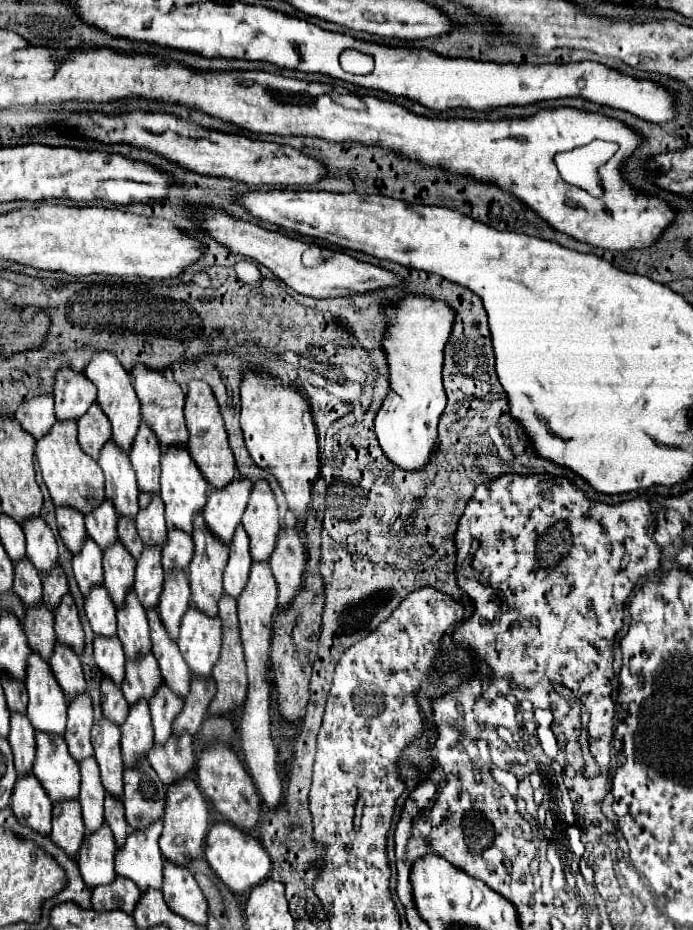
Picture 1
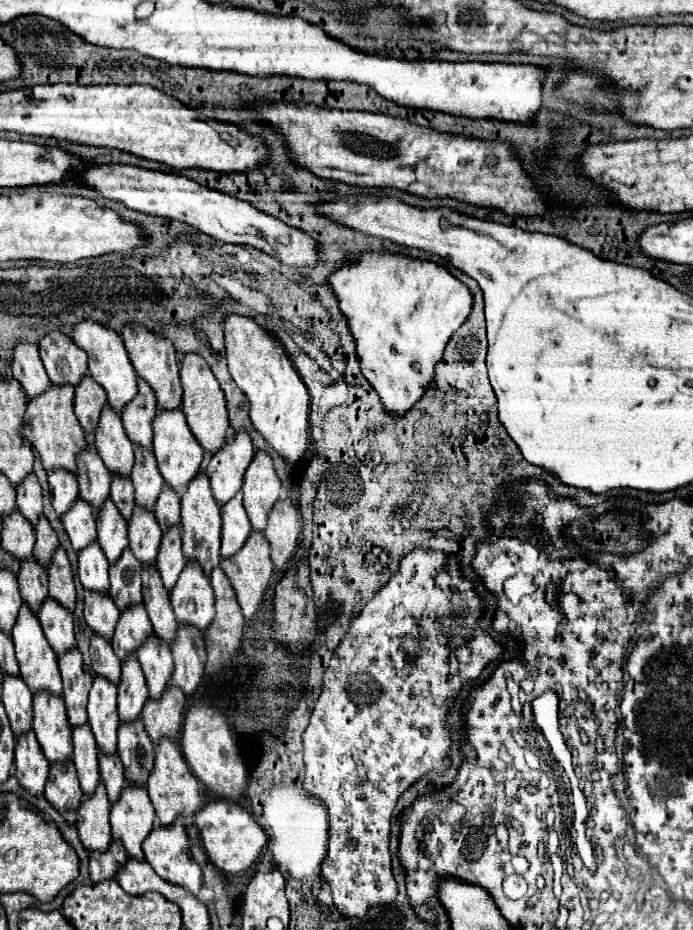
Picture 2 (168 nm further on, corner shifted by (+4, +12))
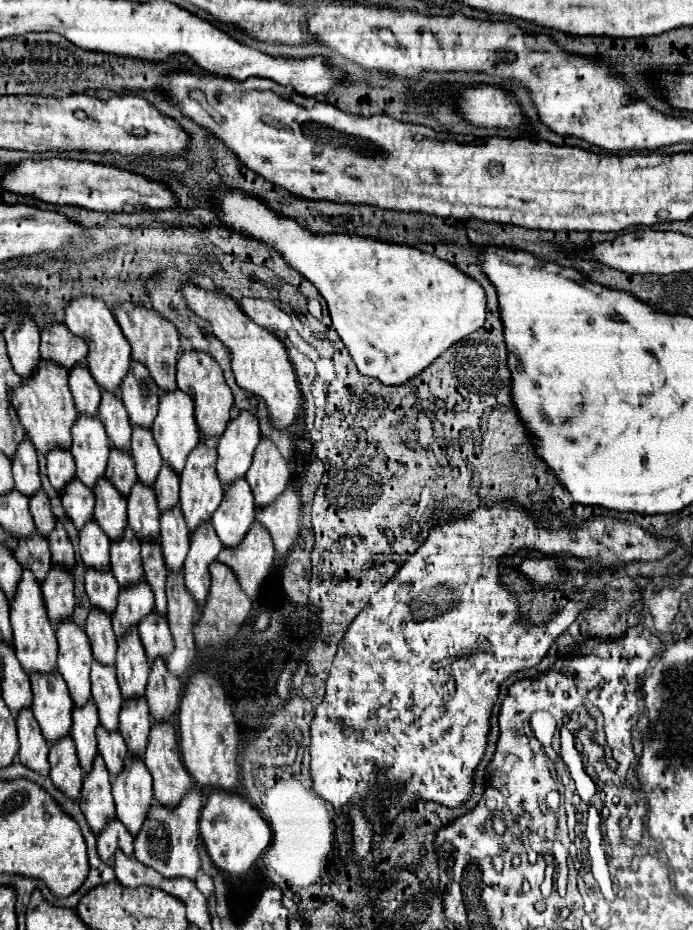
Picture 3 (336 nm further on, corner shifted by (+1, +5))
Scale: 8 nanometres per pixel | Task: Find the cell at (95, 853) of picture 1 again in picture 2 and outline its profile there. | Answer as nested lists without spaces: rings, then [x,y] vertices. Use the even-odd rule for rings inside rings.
[[[99,782],[91,796],[83,796],[77,810],[79,838],[87,850],[107,850],[111,840],[109,826],[109,800],[105,794],[105,784]]]

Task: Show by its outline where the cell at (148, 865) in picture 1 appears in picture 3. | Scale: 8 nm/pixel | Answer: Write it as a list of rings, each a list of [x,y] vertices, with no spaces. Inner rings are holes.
[[[126,757],[124,771],[112,779],[116,819],[136,837],[152,807],[152,775],[140,757]]]

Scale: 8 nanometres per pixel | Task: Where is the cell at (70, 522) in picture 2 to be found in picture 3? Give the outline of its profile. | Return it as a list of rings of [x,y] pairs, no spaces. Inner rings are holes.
[[[74,479],[72,485],[68,485],[68,489],[62,493],[62,505],[78,531],[94,519],[94,493],[78,479]]]

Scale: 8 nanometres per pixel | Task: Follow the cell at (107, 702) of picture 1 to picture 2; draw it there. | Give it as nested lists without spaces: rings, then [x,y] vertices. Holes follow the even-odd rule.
[[[93,634],[89,654],[91,654],[91,668],[95,674],[101,674],[101,676],[109,678],[111,682],[119,682],[121,662],[113,652],[111,642],[105,642],[105,638],[99,634]]]

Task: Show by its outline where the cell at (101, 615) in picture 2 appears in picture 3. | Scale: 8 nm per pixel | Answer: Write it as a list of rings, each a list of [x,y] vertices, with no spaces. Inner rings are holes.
[[[94,569],[86,571],[86,593],[90,605],[112,615],[116,609],[116,601],[120,595],[120,585],[112,577],[112,573],[100,573]]]

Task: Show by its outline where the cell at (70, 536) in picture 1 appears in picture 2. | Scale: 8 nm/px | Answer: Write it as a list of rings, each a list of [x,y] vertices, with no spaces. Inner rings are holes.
[[[57,468],[57,470],[49,470],[49,488],[51,488],[51,502],[55,512],[61,516],[65,514],[65,510],[69,510],[69,506],[77,500],[79,490],[77,490],[77,478],[73,476],[73,472]]]

